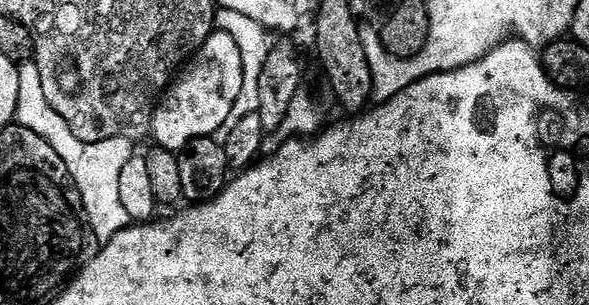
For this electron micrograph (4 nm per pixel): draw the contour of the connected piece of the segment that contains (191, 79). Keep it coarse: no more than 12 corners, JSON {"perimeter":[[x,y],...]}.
{"perimeter":[[214,30],[153,110],[152,142],[180,153],[216,136],[243,59]]}

